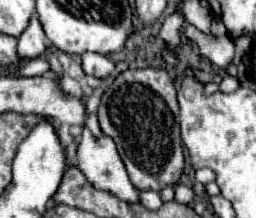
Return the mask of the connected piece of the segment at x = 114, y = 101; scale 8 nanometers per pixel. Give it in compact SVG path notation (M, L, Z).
M145 67L119 73L105 89L97 115L101 131L115 141L131 183L139 191L161 191L167 185L179 183L179 177L185 169L177 121L179 105L173 79L165 69Z

